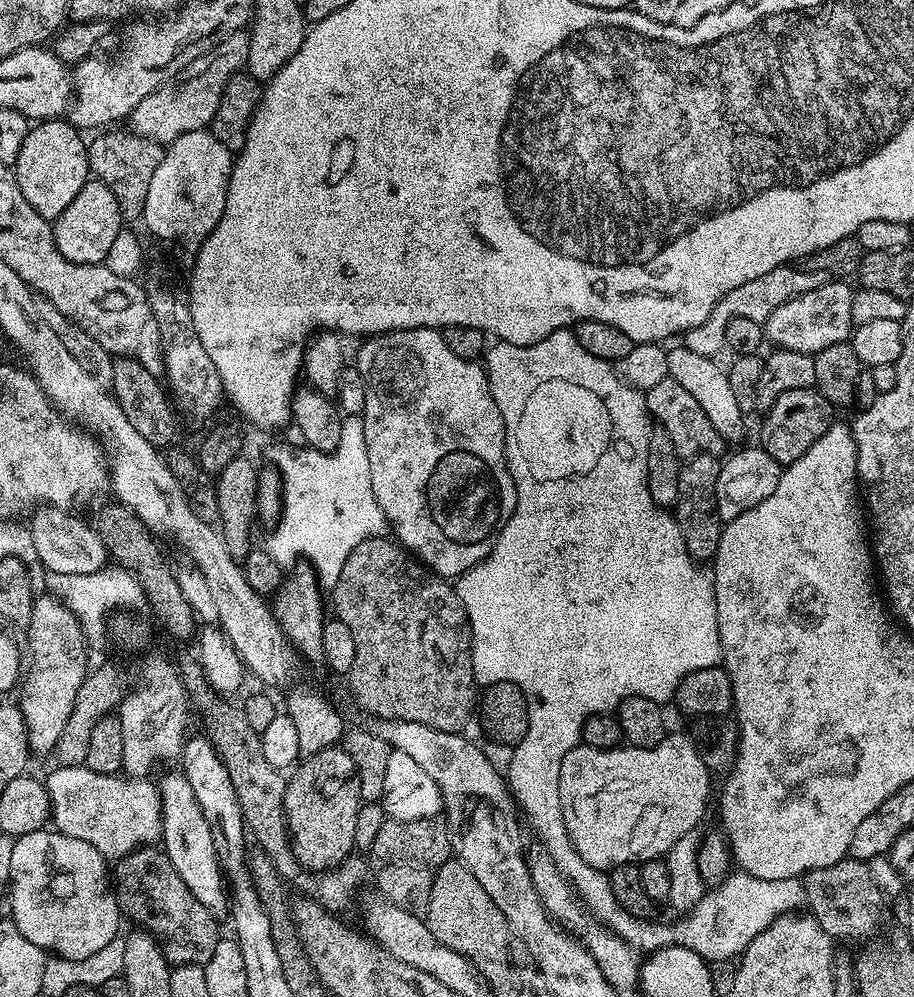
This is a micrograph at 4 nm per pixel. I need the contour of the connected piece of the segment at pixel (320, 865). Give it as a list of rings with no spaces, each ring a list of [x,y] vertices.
[[[342,746],[318,750],[318,754],[301,759],[291,775],[287,777],[285,786],[284,812],[292,852],[304,870],[311,873],[325,872],[343,863],[353,855],[355,849],[352,847],[356,844],[356,823],[360,820],[362,801],[354,758],[350,758]]]

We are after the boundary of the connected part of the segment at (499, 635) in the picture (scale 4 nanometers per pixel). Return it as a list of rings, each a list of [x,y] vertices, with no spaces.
[[[561,330],[550,334],[542,342],[530,346],[514,346],[496,342],[487,349],[486,371],[490,394],[494,394],[494,402],[498,402],[498,410],[504,423],[504,455],[508,457],[508,469],[516,487],[516,505],[514,514],[502,526],[496,535],[496,544],[492,553],[482,562],[478,562],[470,570],[466,570],[455,581],[454,587],[462,606],[468,615],[468,625],[472,631],[472,673],[477,685],[489,686],[494,683],[510,682],[520,687],[528,703],[529,728],[525,736],[511,749],[512,761],[506,768],[506,779],[512,790],[512,797],[519,809],[532,823],[534,831],[540,835],[539,843],[554,858],[554,866],[570,883],[572,889],[580,897],[581,904],[600,923],[611,932],[618,934],[630,947],[651,954],[658,948],[668,948],[668,932],[660,932],[660,928],[648,928],[648,918],[630,914],[618,902],[612,889],[609,873],[603,868],[590,866],[578,854],[574,842],[568,833],[564,821],[564,809],[560,807],[558,785],[560,782],[560,763],[570,750],[581,743],[580,735],[586,718],[603,712],[615,713],[626,698],[641,696],[667,705],[675,697],[676,687],[694,670],[714,668],[721,663],[719,640],[718,610],[716,609],[716,581],[711,571],[703,572],[701,565],[686,550],[686,542],[682,538],[682,530],[678,526],[675,515],[654,502],[648,489],[648,467],[646,454],[650,446],[650,438],[654,431],[654,421],[648,410],[645,393],[638,388],[631,388],[616,374],[615,367],[602,358],[594,358],[578,343],[575,331]]]

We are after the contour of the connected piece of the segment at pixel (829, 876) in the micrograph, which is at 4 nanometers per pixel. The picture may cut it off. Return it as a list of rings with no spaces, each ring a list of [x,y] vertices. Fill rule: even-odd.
[[[845,858],[834,866],[807,873],[802,883],[807,911],[833,941],[864,940],[875,930],[886,897],[874,878],[870,878],[870,870],[865,861]]]

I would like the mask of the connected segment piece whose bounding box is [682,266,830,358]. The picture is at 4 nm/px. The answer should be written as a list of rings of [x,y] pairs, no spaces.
[[[785,266],[766,270],[766,274],[746,282],[743,286],[738,286],[738,290],[730,290],[730,294],[726,294],[718,301],[716,309],[709,314],[706,322],[702,322],[691,328],[689,332],[683,333],[683,347],[694,350],[694,354],[719,357],[719,352],[725,351],[726,348],[724,335],[726,334],[726,326],[731,320],[734,318],[750,318],[761,322],[768,320],[770,314],[774,314],[774,310],[778,310],[778,306],[791,300],[797,300],[798,297],[810,290],[818,290],[818,286],[828,283],[829,279],[830,277],[824,272],[809,272],[803,266]]]

